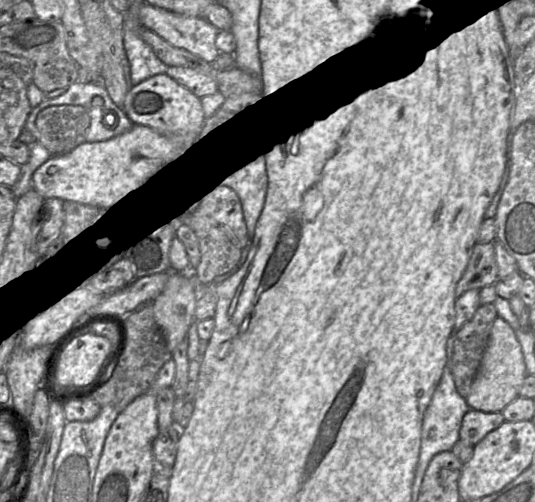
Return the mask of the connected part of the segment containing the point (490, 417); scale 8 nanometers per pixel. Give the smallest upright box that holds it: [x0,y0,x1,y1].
[459,409,504,446]

